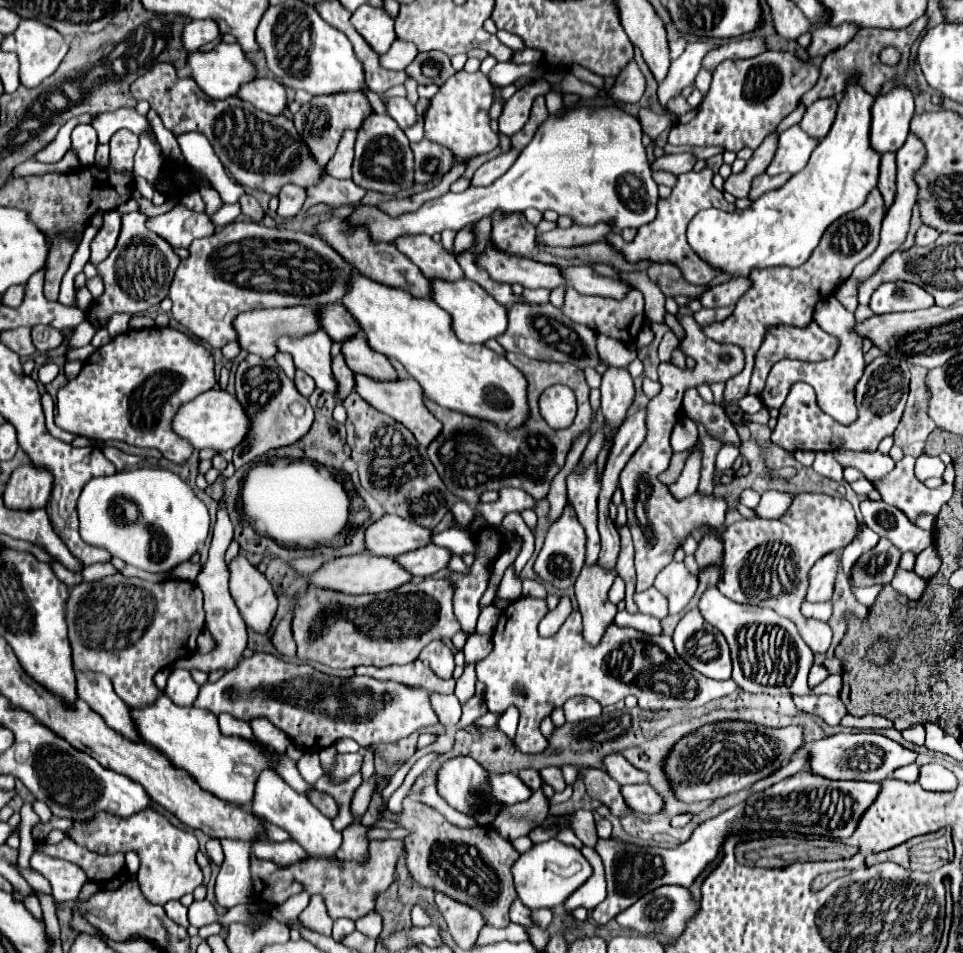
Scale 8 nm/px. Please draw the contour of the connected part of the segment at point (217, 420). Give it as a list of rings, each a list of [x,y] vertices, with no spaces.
[[[212,388],[204,394],[200,394],[198,398],[194,398],[192,402],[180,406],[178,414],[174,416],[174,432],[182,438],[186,438],[196,450],[202,448],[214,448],[218,452],[236,448],[248,434],[250,430],[250,418],[244,410],[244,406],[238,402],[238,398],[234,394],[228,394],[226,390],[220,388]]]

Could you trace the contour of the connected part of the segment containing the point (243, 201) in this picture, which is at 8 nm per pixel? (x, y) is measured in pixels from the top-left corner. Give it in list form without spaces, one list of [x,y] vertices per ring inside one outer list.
[[[244,194],[240,196],[240,206],[242,206],[242,214],[250,216],[254,222],[260,222],[264,216],[264,208],[258,204],[258,200],[252,194]]]

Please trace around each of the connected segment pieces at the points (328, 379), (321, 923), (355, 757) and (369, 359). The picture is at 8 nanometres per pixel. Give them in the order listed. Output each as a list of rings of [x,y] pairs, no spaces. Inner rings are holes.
[[[316,330],[304,338],[278,338],[278,352],[292,354],[298,370],[304,370],[308,376],[312,376],[320,390],[336,394],[336,380],[330,370],[330,346],[332,340],[324,330]]]
[[[312,896],[308,908],[300,914],[300,920],[306,928],[312,928],[324,936],[332,932],[332,918],[328,916],[328,910],[324,906],[322,896]]]
[[[358,752],[356,754],[338,754],[334,770],[328,776],[334,782],[342,782],[342,780],[350,778],[352,774],[360,772],[360,768],[362,768],[362,754],[358,754]]]
[[[354,334],[352,338],[344,340],[342,354],[344,354],[348,368],[352,368],[352,372],[360,372],[376,380],[396,380],[398,378],[390,360],[384,354],[372,350],[362,334]]]

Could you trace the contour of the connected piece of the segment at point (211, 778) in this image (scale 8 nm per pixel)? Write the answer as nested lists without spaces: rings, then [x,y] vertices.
[[[158,694],[158,700],[146,708],[130,710],[130,718],[136,724],[142,742],[160,750],[176,768],[186,770],[200,788],[230,804],[252,804],[258,774],[264,768],[272,768],[274,762],[274,756],[264,752],[260,746],[242,738],[222,736],[216,716],[208,714],[208,710],[176,706],[166,694]]]

